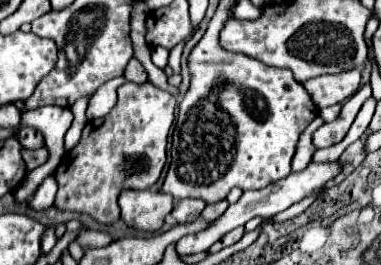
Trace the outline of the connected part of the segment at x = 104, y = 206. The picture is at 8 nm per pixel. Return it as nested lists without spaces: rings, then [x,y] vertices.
[[[126,81],[116,89],[116,93],[118,93],[116,107],[106,117],[86,123],[80,143],[70,153],[64,155],[62,163],[56,169],[58,181],[56,207],[88,213],[100,223],[114,223],[120,217],[118,195],[124,189],[148,189],[158,181],[166,163],[166,139],[174,121],[174,107],[176,107],[176,99],[170,93],[154,87],[148,81],[142,85]]]

